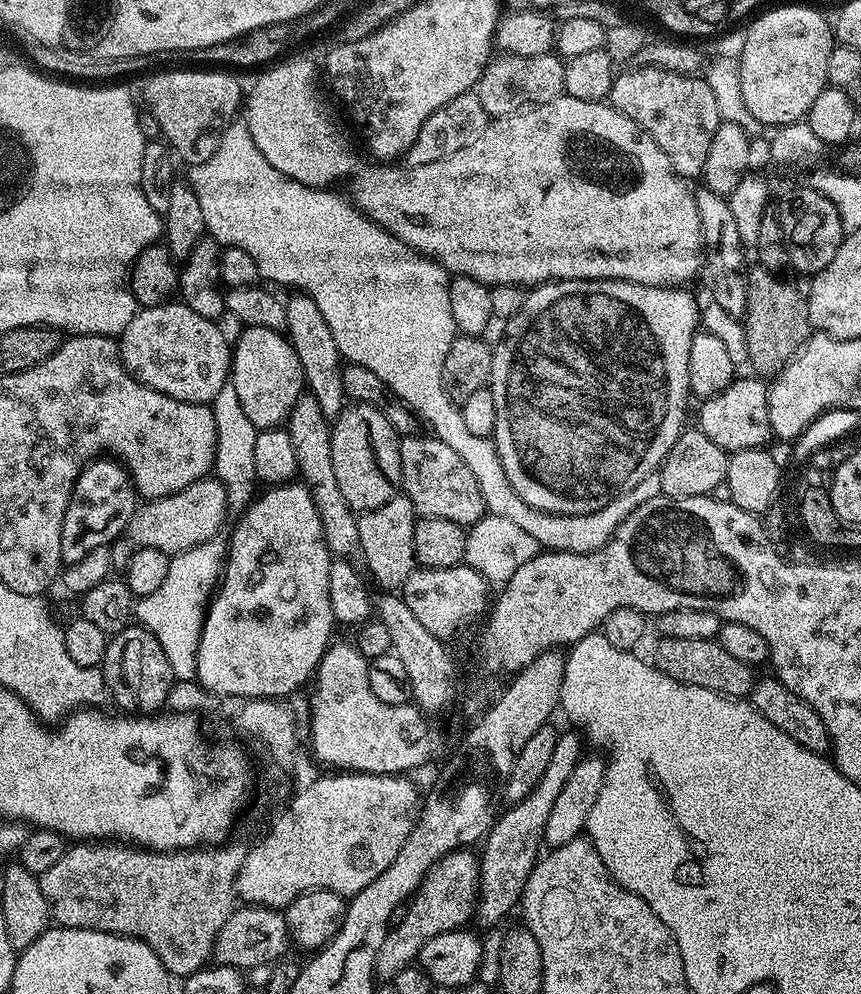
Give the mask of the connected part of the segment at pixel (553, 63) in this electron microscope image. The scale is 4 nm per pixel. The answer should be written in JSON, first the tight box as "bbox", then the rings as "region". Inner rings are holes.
{"bbox":[474,54,565,118],"region":[[[534,54],[533,56],[497,55],[489,59],[480,75],[474,91],[482,98],[482,107],[489,118],[511,116],[529,106],[545,104],[556,96],[565,95],[565,61],[556,54]],[[497,59],[497,60],[496,60]]]}

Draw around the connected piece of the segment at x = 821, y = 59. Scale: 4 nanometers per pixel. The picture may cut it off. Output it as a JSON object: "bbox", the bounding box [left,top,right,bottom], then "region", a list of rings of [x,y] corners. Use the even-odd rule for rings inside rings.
{"bbox":[738,4,834,126],"region":[[[788,4],[785,8],[772,6],[759,13],[747,28],[744,49],[741,50],[740,56],[738,55],[742,98],[746,98],[746,110],[750,110],[750,114],[754,114],[754,118],[764,126],[787,126],[803,121],[810,106],[814,106],[814,98],[818,98],[818,94],[822,94],[828,84],[826,62],[830,59],[830,50],[834,47],[834,28],[829,17],[827,20],[822,13],[815,12],[804,4]]]}

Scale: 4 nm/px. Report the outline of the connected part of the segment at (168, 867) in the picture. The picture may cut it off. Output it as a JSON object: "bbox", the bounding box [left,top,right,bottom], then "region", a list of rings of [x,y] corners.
{"bbox":[38,842,245,978],"region":[[[76,842],[64,851],[62,858],[58,858],[58,862],[54,862],[54,866],[50,866],[50,870],[46,870],[38,877],[40,889],[48,903],[51,919],[59,927],[98,930],[106,934],[133,936],[135,940],[146,942],[146,946],[150,946],[150,950],[154,950],[154,954],[158,954],[162,966],[169,974],[173,977],[180,976],[179,978],[187,978],[209,961],[212,947],[218,938],[218,930],[222,930],[226,918],[234,911],[234,905],[237,903],[236,875],[240,867],[244,864],[245,849],[243,847],[239,848],[238,845],[232,843],[225,842],[219,846],[205,846],[183,852],[153,852],[139,846],[125,846],[120,842]]]}

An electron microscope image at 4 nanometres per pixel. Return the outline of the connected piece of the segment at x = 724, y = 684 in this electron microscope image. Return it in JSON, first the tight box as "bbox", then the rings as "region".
{"bbox":[654,638,754,698],"region":[[[660,638],[656,644],[654,666],[662,674],[690,686],[702,686],[723,696],[744,698],[751,693],[754,683],[753,669],[738,662],[727,650],[722,650],[719,639],[702,638]]]}

